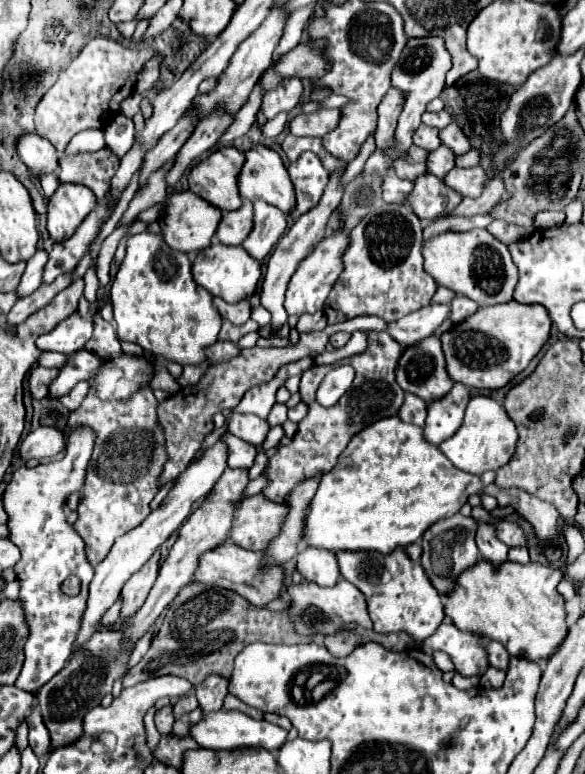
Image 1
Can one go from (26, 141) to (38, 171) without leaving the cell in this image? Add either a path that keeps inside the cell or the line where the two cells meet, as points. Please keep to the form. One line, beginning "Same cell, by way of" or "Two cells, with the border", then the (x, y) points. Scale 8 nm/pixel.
Same cell, by way of (34, 156)

